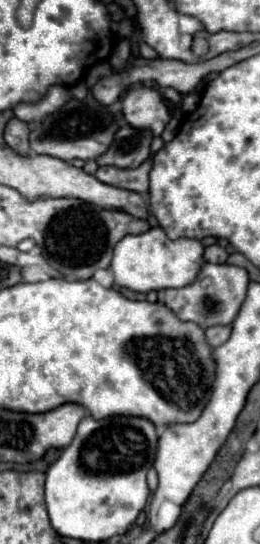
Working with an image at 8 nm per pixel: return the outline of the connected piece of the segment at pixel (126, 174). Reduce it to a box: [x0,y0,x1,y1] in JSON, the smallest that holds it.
[95,159,151,193]

